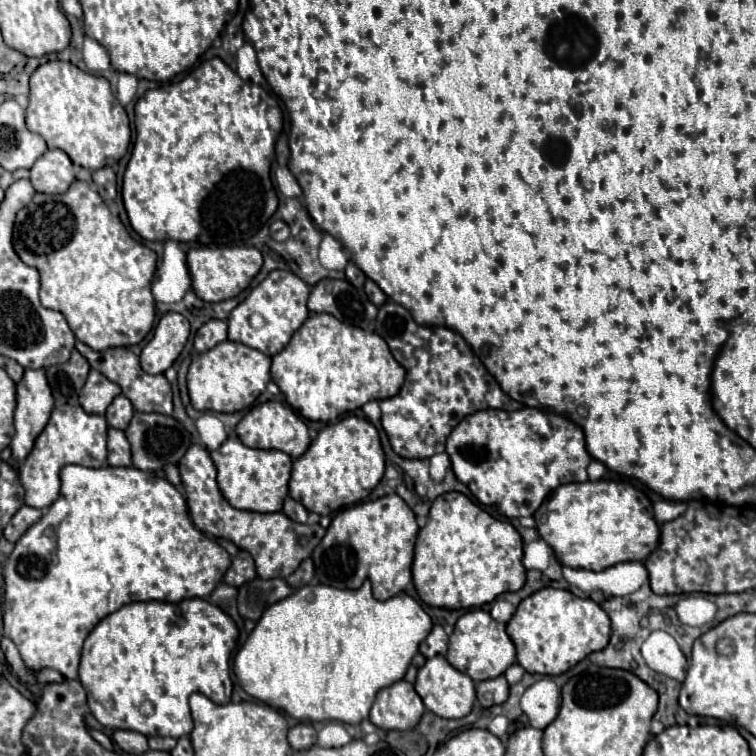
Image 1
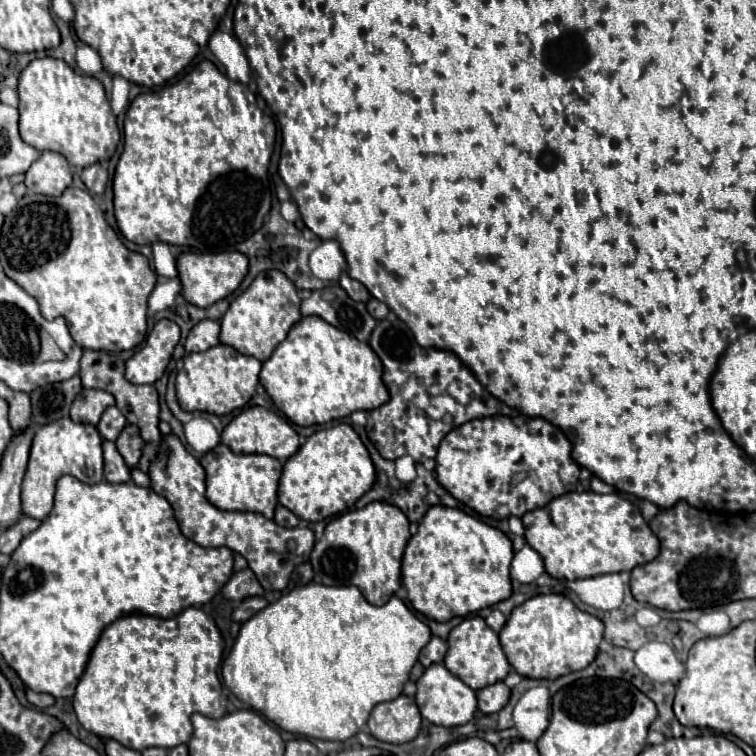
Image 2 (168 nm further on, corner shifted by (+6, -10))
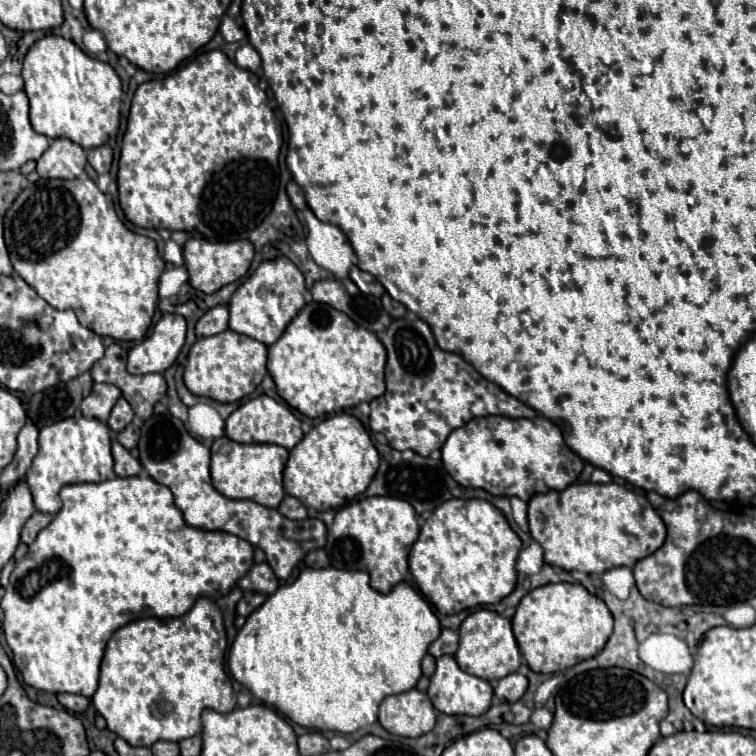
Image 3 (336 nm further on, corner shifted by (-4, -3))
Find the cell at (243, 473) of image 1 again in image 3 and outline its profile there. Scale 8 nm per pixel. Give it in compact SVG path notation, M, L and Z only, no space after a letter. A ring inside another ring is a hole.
M220 437L212 443L210 475L212 485L228 499L252 499L264 507L278 507L284 499L282 469L288 459L288 449L268 443L236 443L228 437Z

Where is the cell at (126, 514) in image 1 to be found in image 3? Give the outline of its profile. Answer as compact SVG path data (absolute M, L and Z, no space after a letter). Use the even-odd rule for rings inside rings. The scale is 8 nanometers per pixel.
M148 475L124 477L124 479L116 477L116 479L102 481L102 483L66 485L60 491L60 499L62 499L62 509L56 513L52 523L38 533L36 541L28 547L26 557L22 561L18 561L16 569L10 575L10 583L6 587L6 593L2 597L2 611L4 611L4 625L2 627L4 627L6 641L14 653L14 665L22 673L24 683L32 685L40 691L76 693L76 695L84 695L90 699L98 687L98 669L100 669L100 661L104 655L104 647L118 627L130 623L134 619L140 619L148 613L150 613L150 617L158 617L158 619L180 617L186 611L190 611L196 597L200 597L200 595L212 597L218 593L222 593L222 595L230 593L230 589L236 585L236 581L242 575L246 575L246 571L250 571L250 567L254 565L254 549L248 541L232 535L232 533L226 533L226 531L204 531L204 529L194 529L194 527L186 525L180 509L174 505L172 491L166 485L156 483Z

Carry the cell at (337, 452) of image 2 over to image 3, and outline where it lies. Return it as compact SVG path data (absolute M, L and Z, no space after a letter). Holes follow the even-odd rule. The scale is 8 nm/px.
M338 413L314 425L290 451L284 467L284 491L316 511L336 509L366 491L378 463L378 451L364 425L352 415Z

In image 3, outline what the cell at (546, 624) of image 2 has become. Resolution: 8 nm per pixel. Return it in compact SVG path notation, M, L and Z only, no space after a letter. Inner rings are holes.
M550 583L522 597L512 617L512 631L528 667L550 675L600 653L612 635L612 613L580 583Z

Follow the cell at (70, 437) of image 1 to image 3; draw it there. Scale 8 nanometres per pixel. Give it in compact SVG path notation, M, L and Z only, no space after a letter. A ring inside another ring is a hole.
M82 415L62 419L50 427L40 429L38 437L38 455L34 457L34 467L26 475L34 505L38 511L50 515L58 513L58 491L70 483L100 483L114 479L114 459L110 453L110 429L98 419L86 419Z

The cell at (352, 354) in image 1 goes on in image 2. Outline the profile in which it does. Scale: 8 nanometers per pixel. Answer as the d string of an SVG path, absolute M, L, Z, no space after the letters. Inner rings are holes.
M306 316L292 326L286 340L262 364L260 384L276 408L296 426L326 424L348 418L356 410L374 410L390 400L382 380L382 362L374 350L336 326L316 316Z

